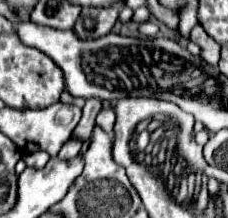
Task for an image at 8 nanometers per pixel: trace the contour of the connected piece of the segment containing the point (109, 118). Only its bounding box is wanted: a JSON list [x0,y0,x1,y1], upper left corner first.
[95,109,115,133]

